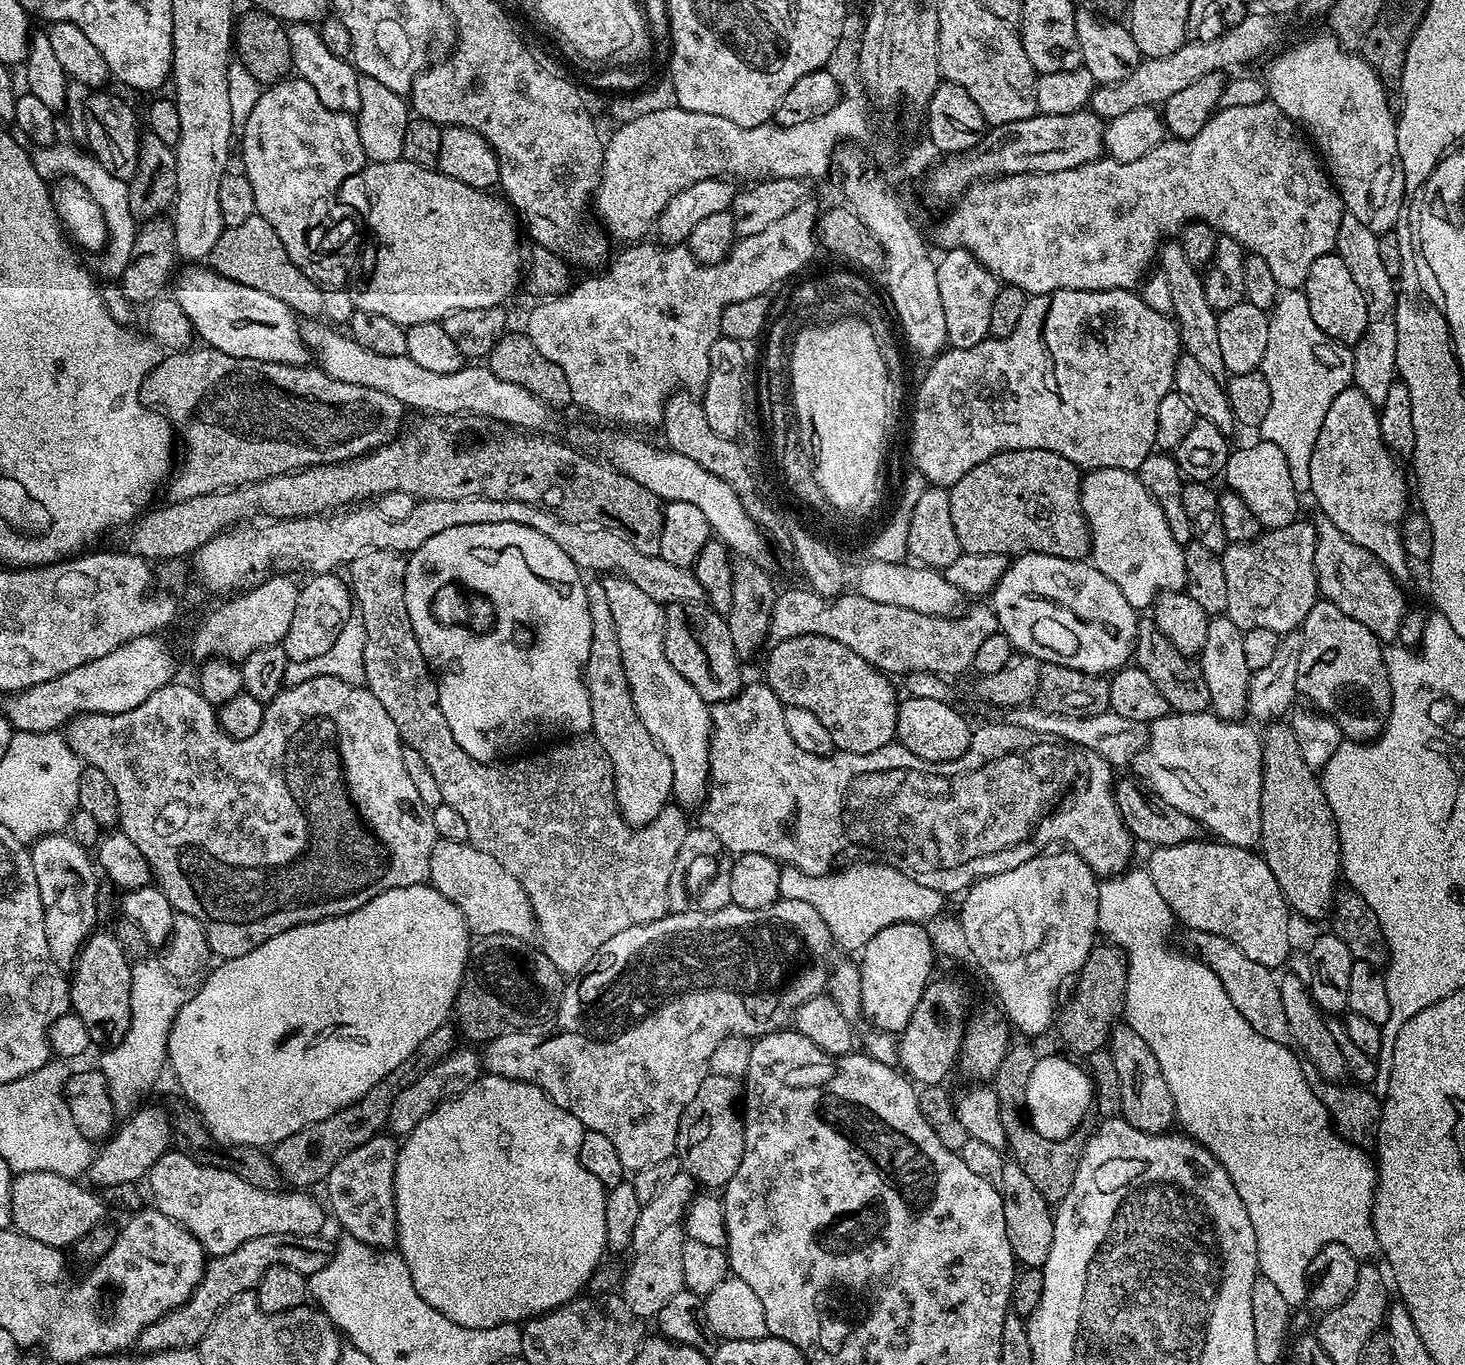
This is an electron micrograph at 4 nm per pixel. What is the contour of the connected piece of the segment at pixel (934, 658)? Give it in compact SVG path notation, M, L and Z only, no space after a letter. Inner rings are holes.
M786 589L772 601L768 640L776 645L799 635L822 635L842 642L843 646L848 646L854 654L885 674L934 672L952 678L955 672L967 673L971 669L978 646L982 646L982 642L998 630L996 613L988 606L968 608L963 614L949 618L927 616L914 610L868 601L859 594L848 595L825 599L811 590Z

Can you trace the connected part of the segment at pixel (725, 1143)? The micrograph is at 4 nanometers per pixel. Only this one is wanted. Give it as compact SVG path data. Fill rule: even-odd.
M709 1074L704 1077L698 1094L686 1106L678 1126L676 1150L680 1167L696 1180L697 1185L723 1189L738 1174L744 1153L744 1121L738 1111L742 1088L737 1077Z

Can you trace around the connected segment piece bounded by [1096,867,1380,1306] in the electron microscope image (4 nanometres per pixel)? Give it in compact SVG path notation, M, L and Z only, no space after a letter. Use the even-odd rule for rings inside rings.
M1143 867L1135 868L1125 870L1118 876L1101 879L1098 890L1097 929L1103 935L1105 932L1108 935L1105 937L1117 948L1121 948L1128 957L1128 981L1124 995L1123 1019L1138 1034L1138 1038L1142 1038L1142 1042L1150 1046L1150 1050L1154 1052L1154 1058L1158 1058L1160 1073L1162 1078L1166 1078L1166 1086L1170 1086L1170 1094L1174 1098L1179 1127L1184 1127L1181 1129L1187 1135L1199 1141L1203 1148L1208 1148L1215 1160L1224 1167L1226 1174L1230 1174L1230 1182L1234 1182L1234 1190L1238 1190L1238 1198L1242 1198L1246 1206L1246 1214L1250 1214L1250 1226L1254 1226L1254 1238L1258 1246L1256 1262L1259 1275L1270 1278L1271 1284L1282 1294L1282 1298L1286 1298L1289 1306L1297 1306L1296 1304L1300 1303L1303 1305L1308 1298L1308 1267L1310 1262L1314 1262L1314 1254L1318 1254L1318 1250L1322 1250L1327 1244L1341 1244L1350 1249L1358 1258L1372 1258L1372 1255L1375 1257L1379 1253L1378 1238L1372 1229L1372 1194L1376 1188L1376 1170L1373 1161L1369 1157L1367 1160L1364 1157L1367 1155L1357 1145L1349 1140L1343 1140L1337 1134L1332 1126L1332 1119L1328 1117L1326 1106L1322 1106L1322 1102L1306 1082L1301 1057L1289 1045L1279 1044L1270 1038L1262 1038L1262 1034L1258 1034L1258 1030L1254 1030L1254 1026L1250 1026L1250 1022L1246 1022L1246 1018L1238 1014L1234 1002L1230 1002L1230 994L1226 994L1222 982L1218 982L1218 974L1214 974L1214 970L1210 970L1210 966L1206 966L1203 960L1195 955L1183 956L1182 953L1168 948L1168 935L1172 932L1172 924L1174 925L1170 906L1166 898L1158 894L1158 886L1154 886L1152 875Z

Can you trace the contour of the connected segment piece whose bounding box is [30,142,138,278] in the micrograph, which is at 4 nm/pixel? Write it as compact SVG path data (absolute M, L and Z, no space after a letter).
M53 142L31 149L32 165L34 170L43 180L55 182L61 177L77 180L89 192L90 198L101 208L108 227L108 241L106 253L108 252L108 268L114 277L120 278L130 262L131 251L134 248L136 233L138 231L137 221L130 214L130 194L128 193L128 181L122 178L114 178L106 166L102 166L91 156L91 153L83 147L75 148L72 144L59 144Z

